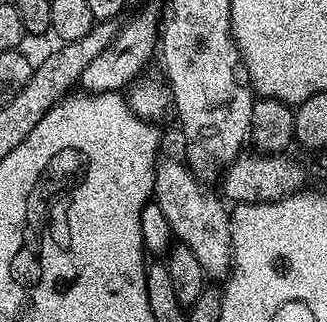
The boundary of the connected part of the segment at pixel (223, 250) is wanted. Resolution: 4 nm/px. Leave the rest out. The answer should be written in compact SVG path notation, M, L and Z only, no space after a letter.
M162 160L154 168L153 194L156 205L167 216L167 221L171 225L174 238L182 245L191 247L191 251L198 259L200 266L204 269L206 276L210 278L226 276L232 266L233 227L229 225L229 217L224 205L213 195L203 191L198 178L194 177L182 162Z

